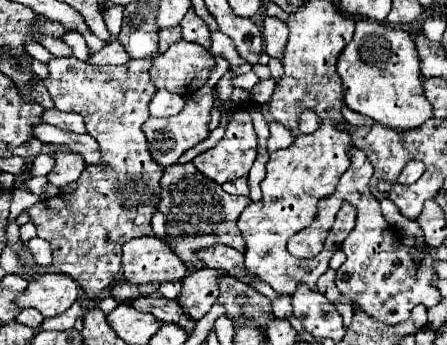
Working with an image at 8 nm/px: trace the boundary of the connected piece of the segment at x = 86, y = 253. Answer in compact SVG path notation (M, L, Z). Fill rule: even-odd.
M62 57L52 59L50 79L46 79L46 87L52 95L54 105L60 111L74 111L82 115L86 123L88 135L92 135L102 153L102 167L90 167L82 171L78 179L78 187L72 193L60 193L50 199L42 199L34 207L30 207L30 219L34 221L38 229L38 237L50 241L54 249L54 269L70 275L74 281L80 283L84 289L84 295L94 301L100 297L100 293L112 285L112 281L120 273L120 255L122 245L134 237L152 235L150 219L160 203L160 179L162 179L162 167L152 159L152 153L148 151L146 135L142 131L142 123L150 117L148 103L152 95L156 93L154 83L150 81L149 69L152 66L152 58L130 59L124 65L104 65L96 67L90 63L84 63L76 57Z

